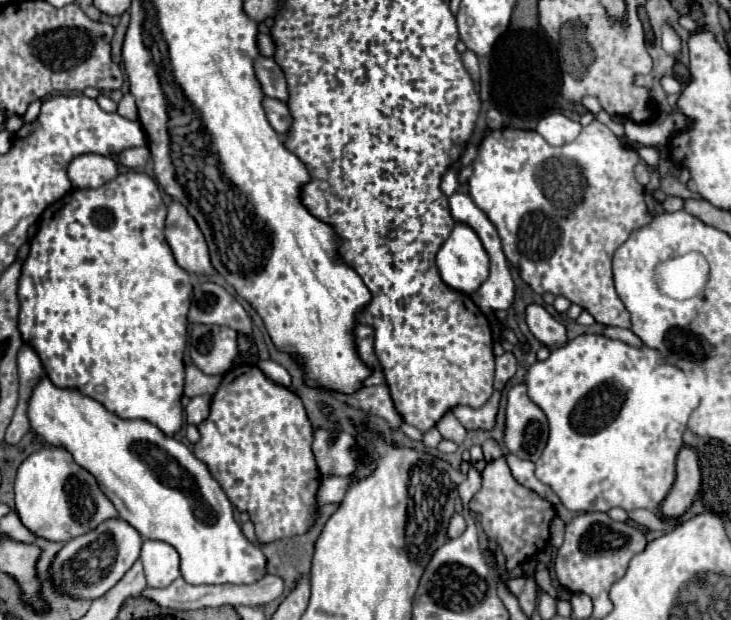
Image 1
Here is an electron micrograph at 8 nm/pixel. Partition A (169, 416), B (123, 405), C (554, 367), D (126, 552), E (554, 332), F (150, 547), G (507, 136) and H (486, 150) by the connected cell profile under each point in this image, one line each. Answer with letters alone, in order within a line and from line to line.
A B
C
D
E
F
G H

